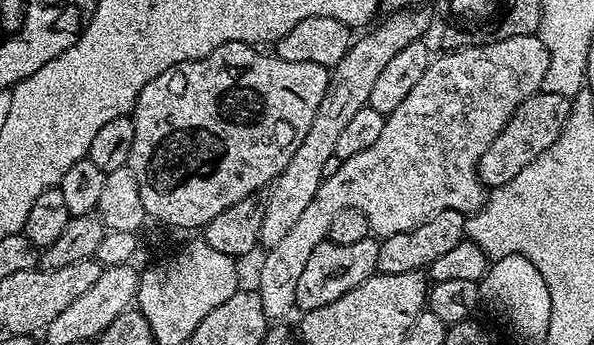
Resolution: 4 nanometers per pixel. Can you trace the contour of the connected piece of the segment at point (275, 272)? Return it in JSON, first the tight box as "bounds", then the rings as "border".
{"bounds":[255,35,548,321],"border":[[[540,35],[507,38],[490,44],[469,44],[449,50],[438,60],[437,57],[430,59],[427,74],[423,74],[423,78],[415,82],[411,94],[407,94],[407,98],[403,98],[403,102],[386,115],[379,139],[367,150],[355,154],[355,158],[342,160],[339,171],[321,181],[315,198],[311,198],[311,203],[307,210],[303,210],[295,226],[291,226],[289,233],[275,247],[264,253],[265,261],[261,264],[255,291],[270,321],[284,321],[281,319],[297,308],[295,290],[299,287],[299,278],[315,246],[327,239],[335,214],[346,212],[348,208],[362,212],[369,223],[370,233],[384,238],[423,226],[423,222],[427,222],[427,218],[435,218],[439,210],[459,210],[466,214],[478,212],[487,199],[486,185],[482,184],[477,172],[479,162],[483,154],[487,154],[487,146],[495,142],[519,106],[544,89],[548,69],[547,46],[543,46]]]}

